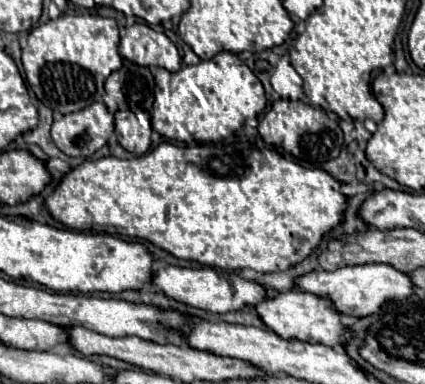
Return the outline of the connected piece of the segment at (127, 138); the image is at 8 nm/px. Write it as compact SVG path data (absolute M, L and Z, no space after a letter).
M126 109L118 111L114 115L114 125L118 143L134 153L134 155L142 155L146 153L151 145L159 143L172 142L172 139L152 140L151 136L156 133L152 129L152 111L150 115L138 115L138 111Z

